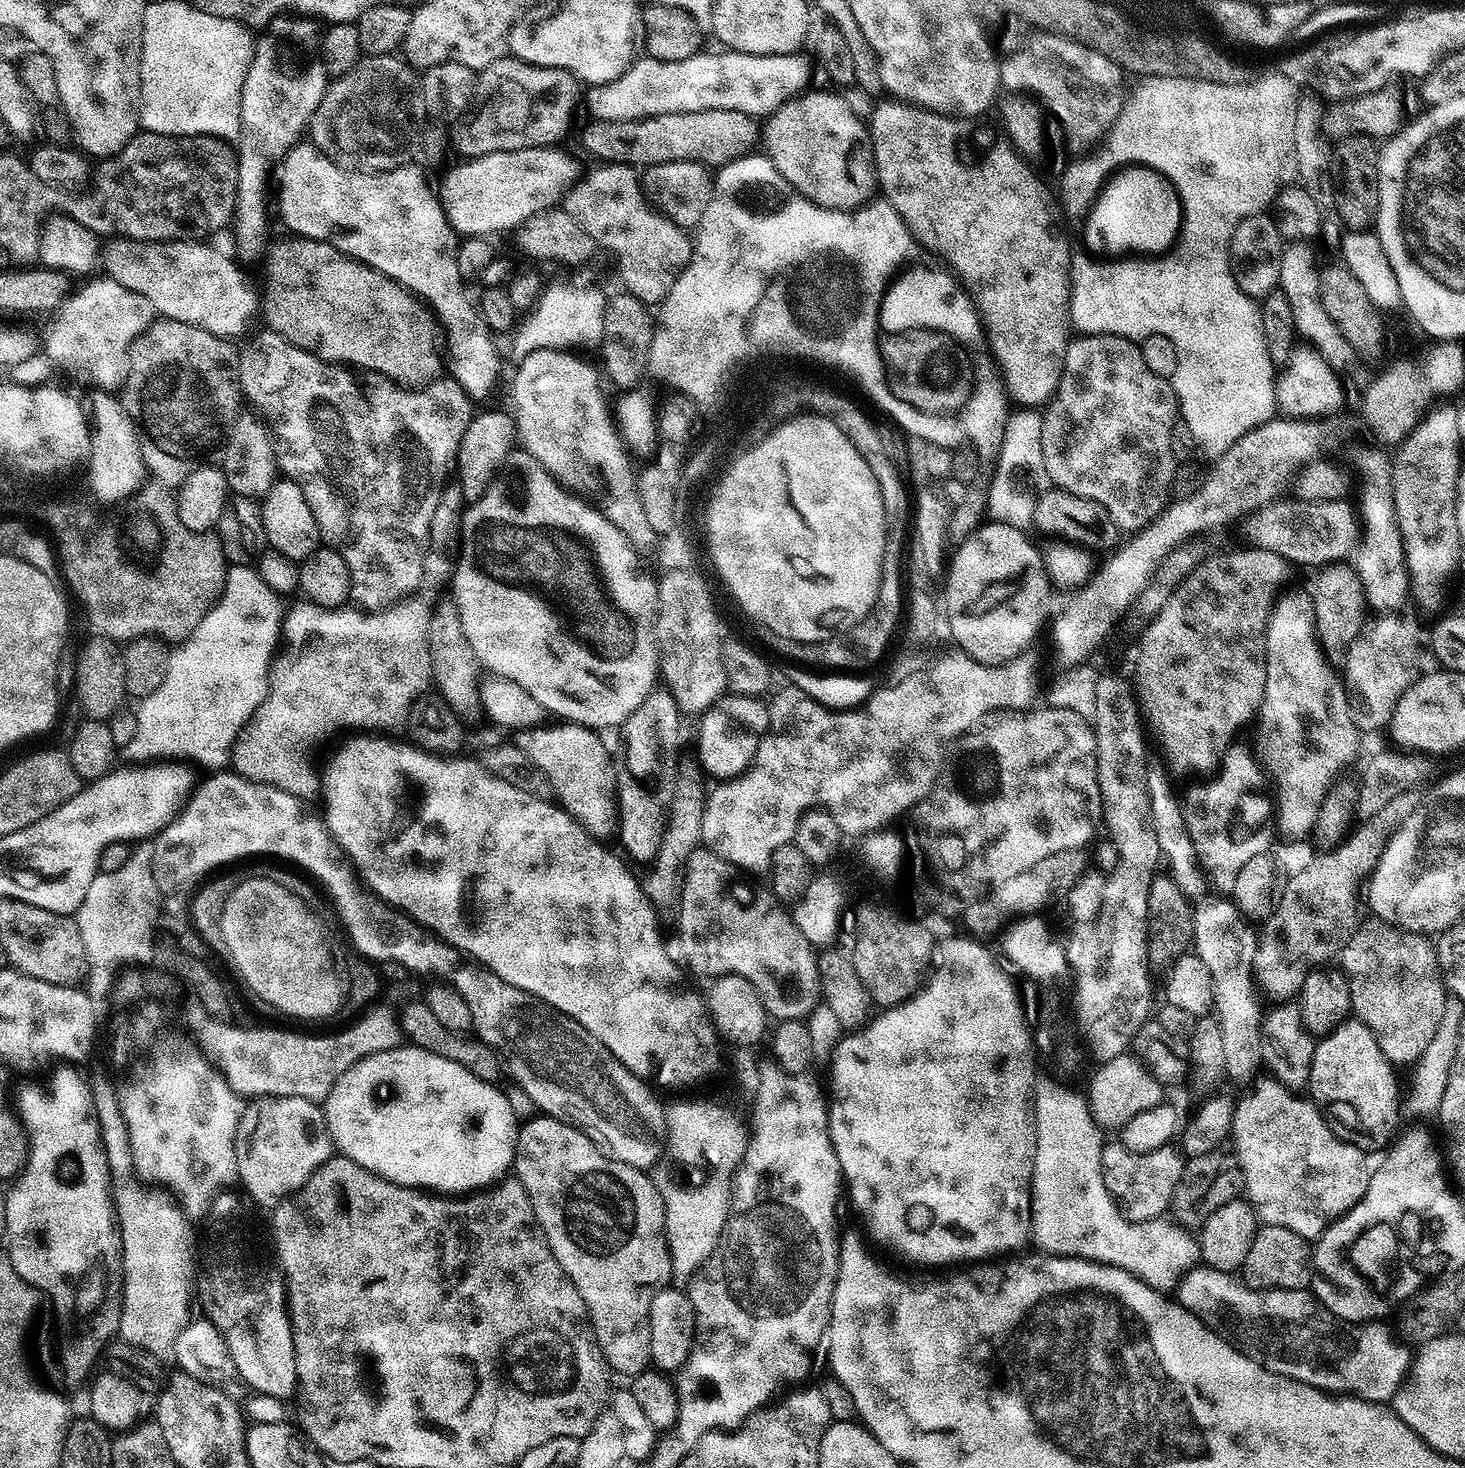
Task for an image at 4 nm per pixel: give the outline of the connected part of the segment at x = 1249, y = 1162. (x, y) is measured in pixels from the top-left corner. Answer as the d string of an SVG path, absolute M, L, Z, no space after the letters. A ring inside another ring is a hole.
M1264 1074L1261 1080L1253 1079L1250 1087L1241 1100L1235 1101L1230 1137L1230 1144L1236 1147L1236 1162L1244 1175L1246 1199L1264 1224L1286 1226L1286 1230L1294 1230L1304 1240L1315 1241L1332 1221L1349 1212L1366 1194L1370 1175L1370 1168L1364 1165L1366 1154L1358 1146L1338 1138L1311 1099L1295 1096L1287 1083Z

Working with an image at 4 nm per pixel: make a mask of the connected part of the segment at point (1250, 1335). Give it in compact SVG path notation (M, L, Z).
M1197 1266L1189 1270L1176 1285L1174 1289L1175 1299L1182 1305L1187 1312L1194 1314L1202 1321L1212 1332L1218 1333L1226 1343L1232 1344L1246 1358L1250 1358L1254 1362L1258 1362L1266 1370L1270 1370L1279 1376L1285 1376L1291 1380L1297 1380L1303 1384L1309 1384L1315 1388L1321 1388L1322 1391L1329 1394L1343 1394L1345 1397L1356 1397L1359 1400L1369 1400L1371 1404L1384 1404L1391 1401L1392 1397L1404 1387L1410 1376L1410 1369L1414 1364L1414 1352L1407 1348L1409 1345L1403 1339L1395 1340L1390 1333L1384 1329L1385 1325L1380 1322L1369 1322L1366 1324L1350 1324L1341 1323L1330 1309L1325 1308L1315 1295L1308 1290L1266 1290L1258 1292L1254 1288L1249 1288L1243 1279L1237 1278L1231 1272L1223 1272L1222 1270L1214 1270L1207 1266Z

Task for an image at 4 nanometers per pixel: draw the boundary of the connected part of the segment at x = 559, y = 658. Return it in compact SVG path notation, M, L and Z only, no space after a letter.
M514 450L504 459L503 470L496 473L490 482L486 494L482 498L471 501L462 513L460 535L462 543L458 549L460 561L456 564L456 573L452 576L451 597L458 606L462 618L462 630L466 630L466 639L474 646L474 654L480 659L481 669L491 675L510 678L510 682L518 682L534 702L544 707L545 713L554 715L564 722L583 724L585 728L605 730L619 729L634 712L642 706L644 700L654 691L658 684L658 651L656 640L656 618L660 611L660 589L657 577L651 576L640 565L641 553L610 522L599 508L575 492L569 492L560 481L550 473L528 452Z

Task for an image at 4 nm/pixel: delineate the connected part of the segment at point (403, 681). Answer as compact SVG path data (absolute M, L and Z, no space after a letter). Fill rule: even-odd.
M300 602L296 609L287 613L282 625L282 634L286 640L296 647L296 653L289 660L284 660L275 665L270 673L268 681L268 693L266 698L258 706L258 710L250 717L244 729L240 732L235 743L232 744L232 759L230 761L231 771L237 776L244 776L248 780L253 780L256 784L269 784L278 790L286 790L292 796L307 798L321 791L322 780L310 765L304 761L304 740L316 740L319 736L328 736L331 732L336 732L339 728L352 728L348 730L388 730L384 728L405 727L410 706L418 697L425 695L433 683L432 663L430 662L430 646L428 645L428 618L430 615L429 605L412 604L413 602L401 602L382 612L365 614L352 606L343 608L320 608L311 602Z

